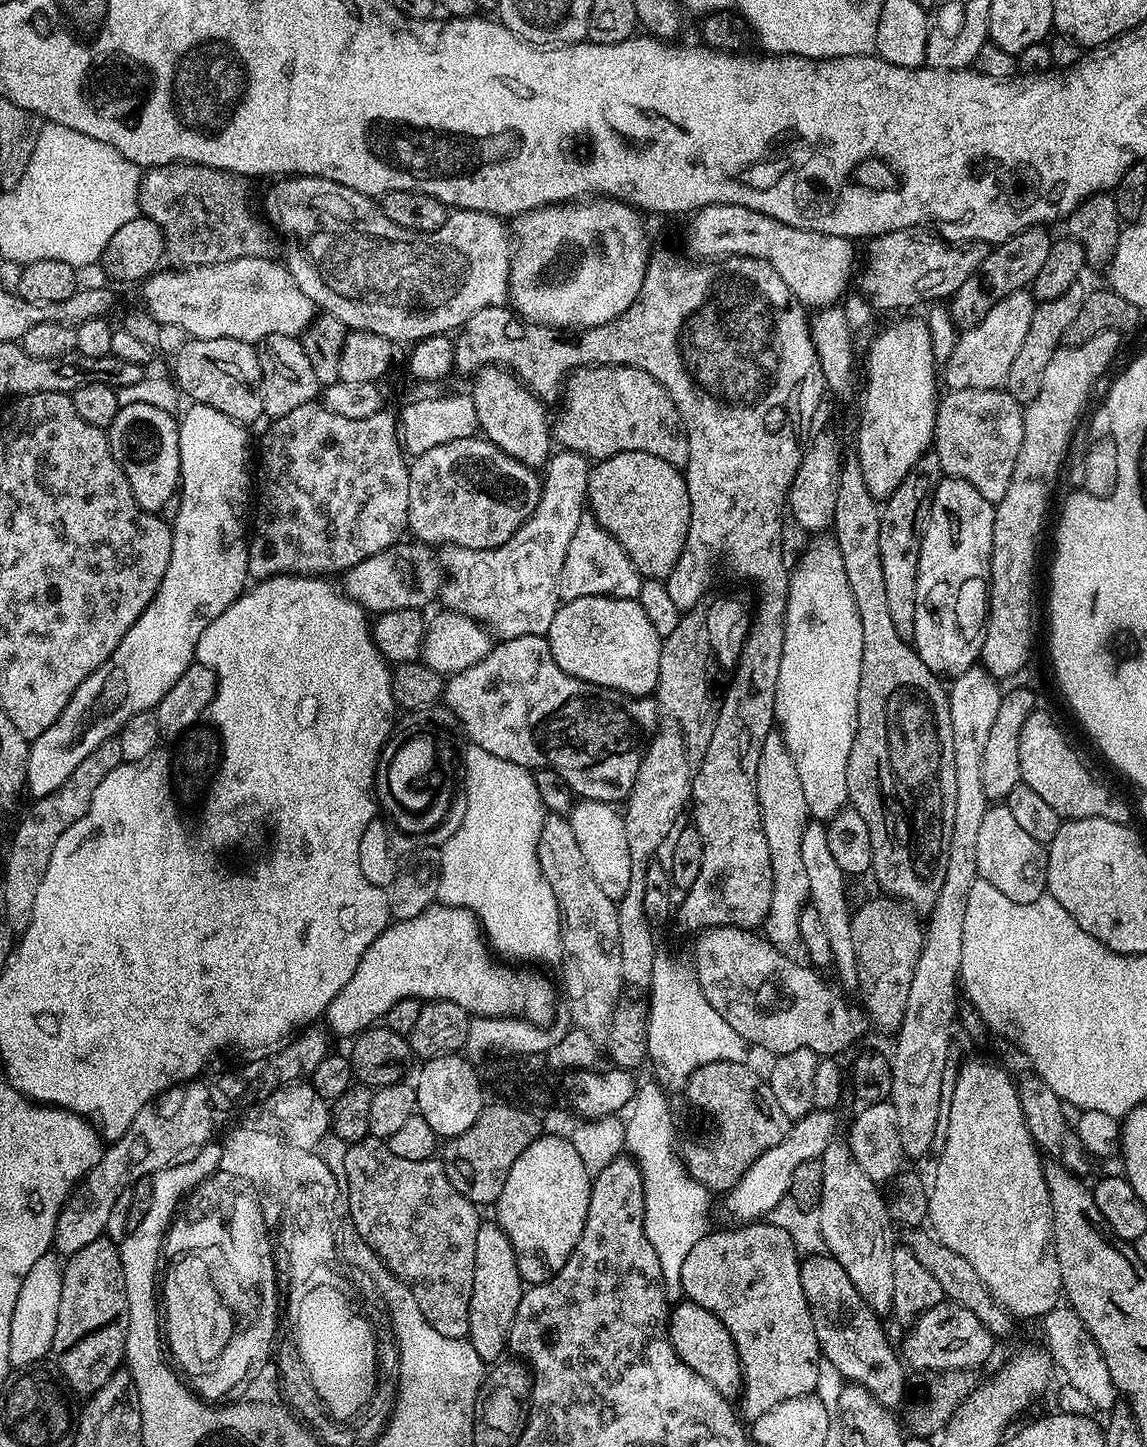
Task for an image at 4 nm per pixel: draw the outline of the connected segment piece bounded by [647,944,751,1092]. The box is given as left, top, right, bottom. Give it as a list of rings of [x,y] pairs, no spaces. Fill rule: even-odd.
[[[657,945],[651,980],[648,985],[648,1062],[654,1070],[653,1079],[667,1091],[683,1091],[689,1078],[696,1069],[704,1065],[717,1064],[720,1061],[748,1064],[750,1045],[708,1002],[702,994],[701,984],[697,980],[696,967],[691,955],[682,954],[676,946]]]

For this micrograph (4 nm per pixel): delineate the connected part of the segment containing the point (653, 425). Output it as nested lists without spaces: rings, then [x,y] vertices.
[[[594,364],[586,368],[574,368],[567,373],[562,384],[564,397],[560,409],[550,424],[550,432],[561,449],[576,452],[592,462],[610,458],[623,452],[654,454],[677,466],[687,465],[688,440],[683,434],[680,416],[666,390],[646,370],[631,368],[625,364]]]

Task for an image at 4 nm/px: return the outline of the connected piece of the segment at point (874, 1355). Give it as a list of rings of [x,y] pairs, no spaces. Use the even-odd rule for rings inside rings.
[[[808,1254],[801,1259],[800,1281],[814,1322],[821,1357],[834,1365],[845,1381],[860,1384],[878,1403],[895,1409],[906,1396],[905,1365],[897,1349],[896,1352],[892,1349],[887,1334],[876,1322],[877,1315],[860,1297],[858,1290],[854,1290],[854,1282],[850,1282],[840,1263],[827,1254],[812,1255],[816,1254]]]

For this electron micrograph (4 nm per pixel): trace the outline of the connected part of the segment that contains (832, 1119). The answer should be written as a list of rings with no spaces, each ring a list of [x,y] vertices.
[[[808,1110],[804,1117],[801,1115],[793,1123],[792,1129],[788,1131],[786,1138],[782,1138],[782,1142],[778,1142],[778,1146],[770,1146],[766,1154],[762,1154],[753,1162],[750,1170],[746,1170],[744,1177],[726,1196],[728,1208],[737,1216],[737,1221],[756,1222],[771,1214],[774,1206],[778,1206],[778,1202],[788,1195],[790,1177],[794,1175],[794,1169],[802,1166],[802,1162],[819,1160],[829,1141],[834,1138],[837,1133],[836,1115],[835,1111]]]

